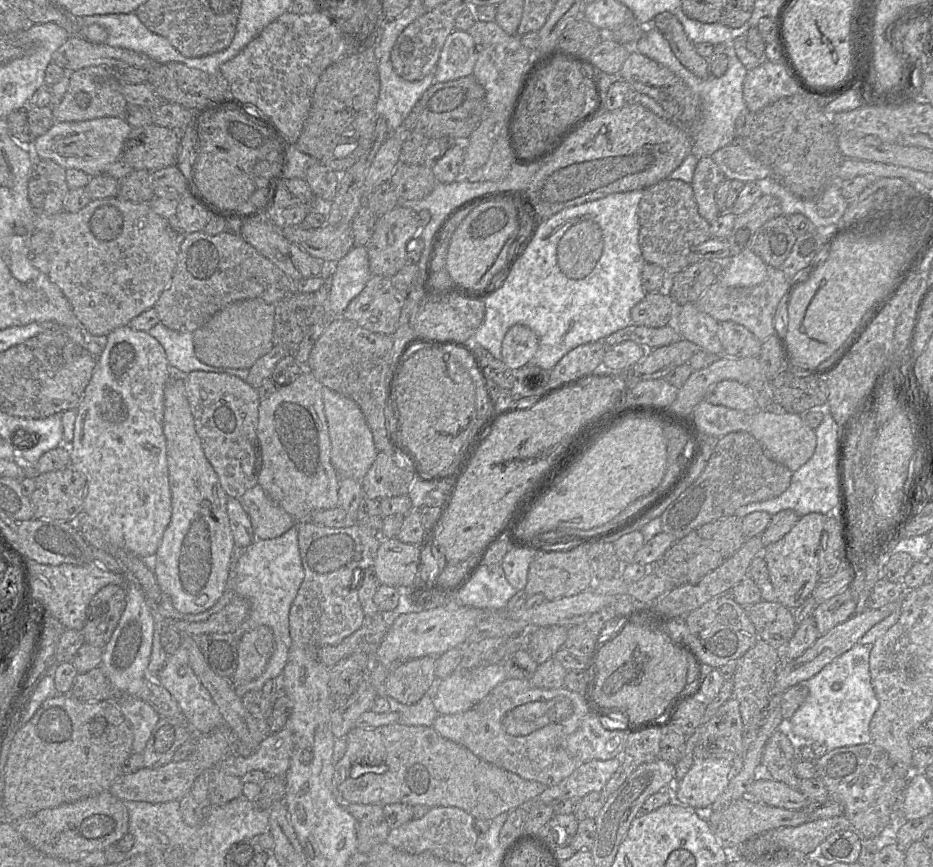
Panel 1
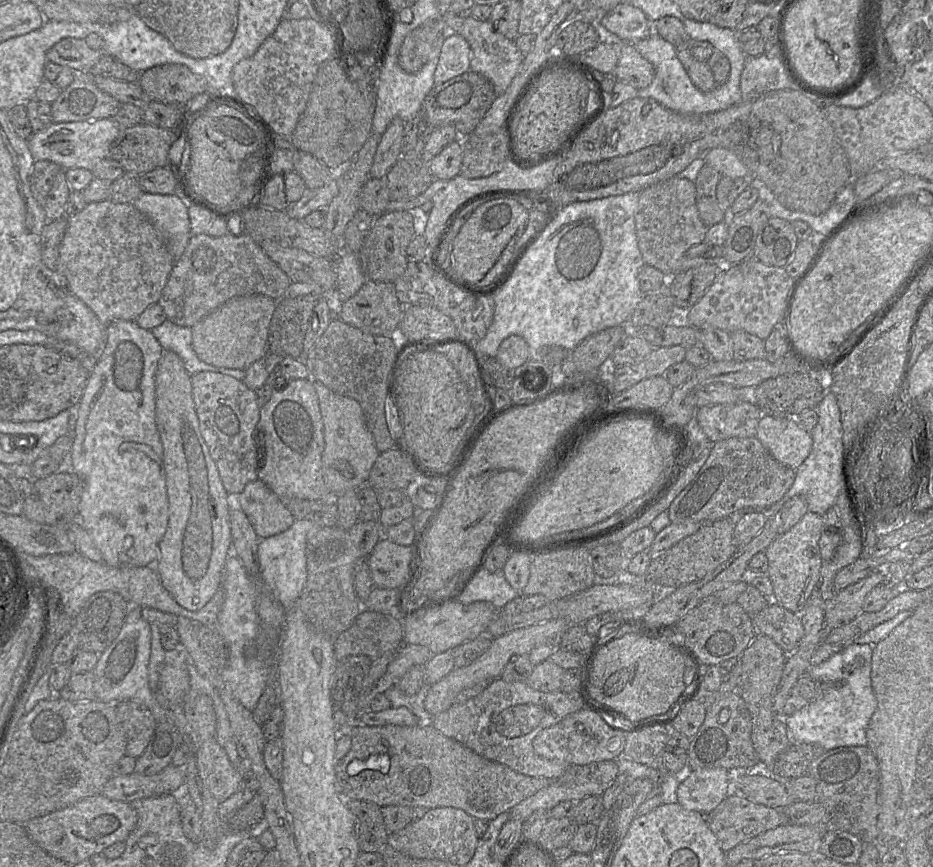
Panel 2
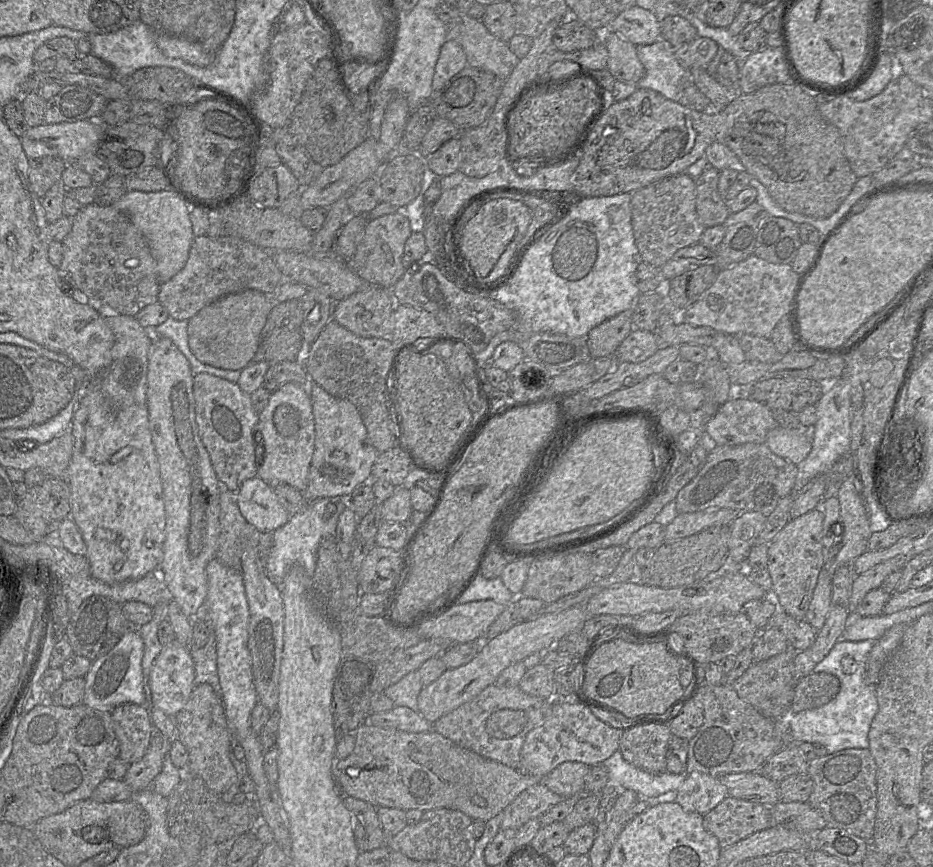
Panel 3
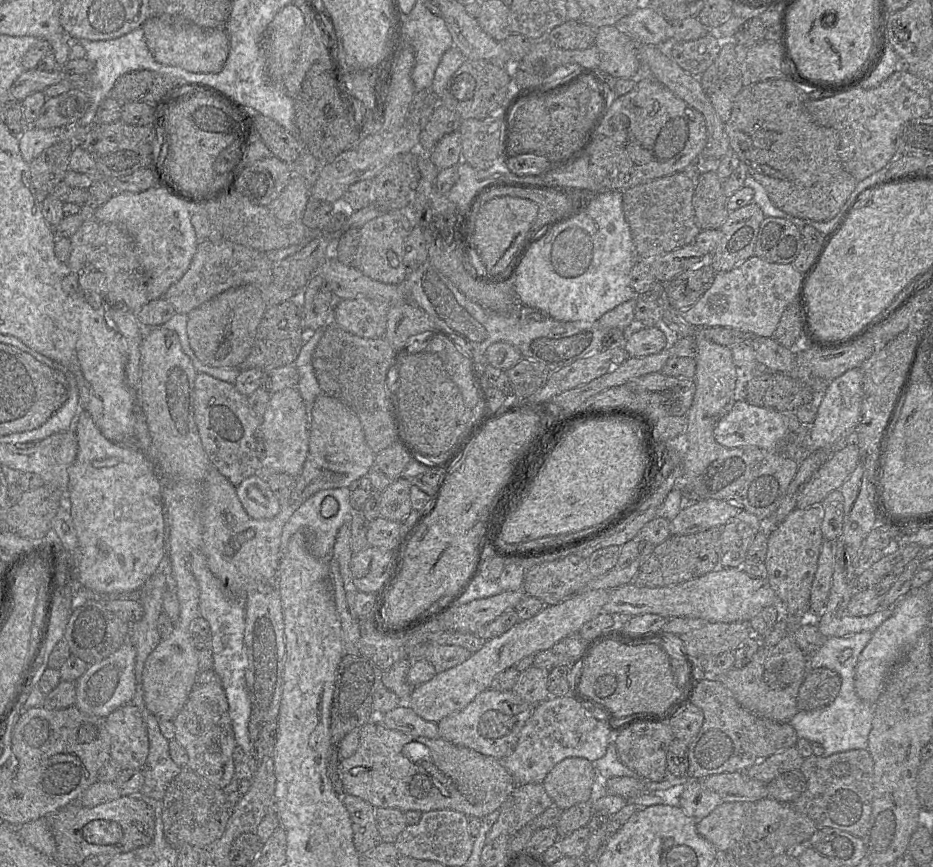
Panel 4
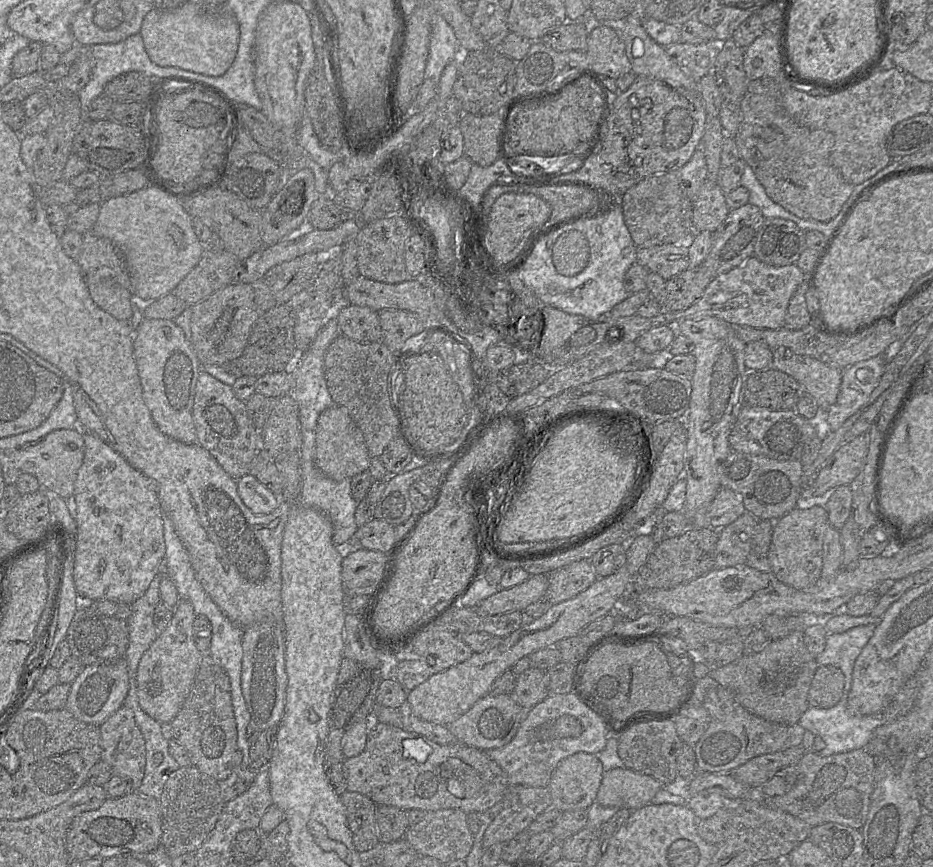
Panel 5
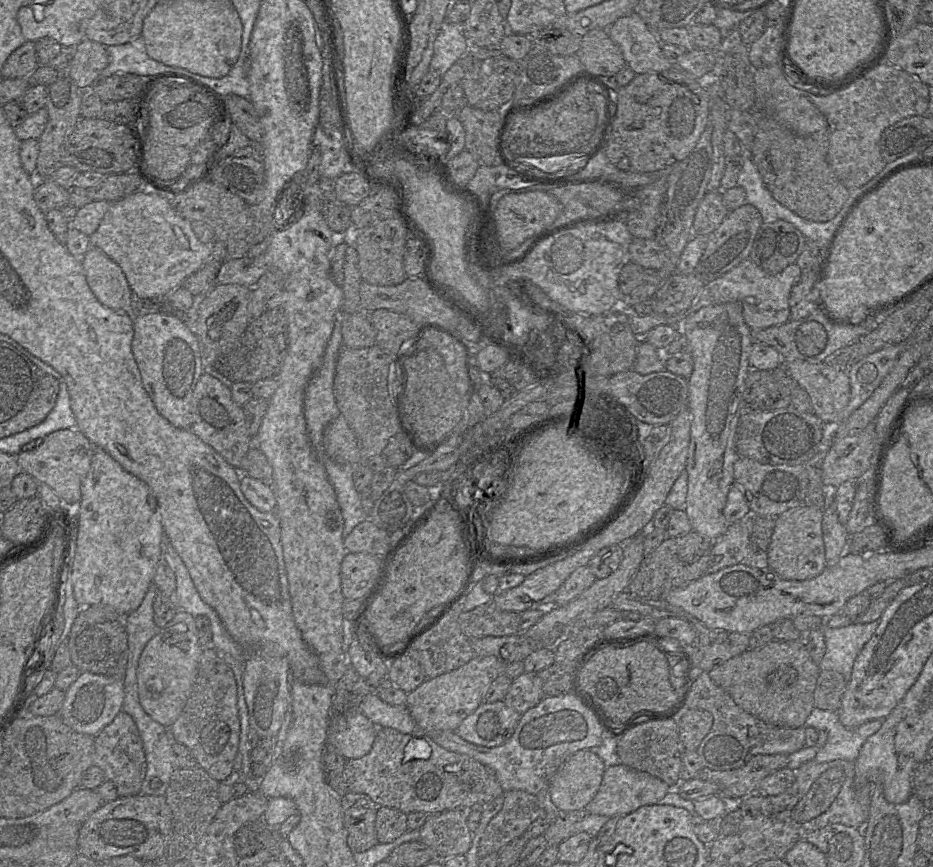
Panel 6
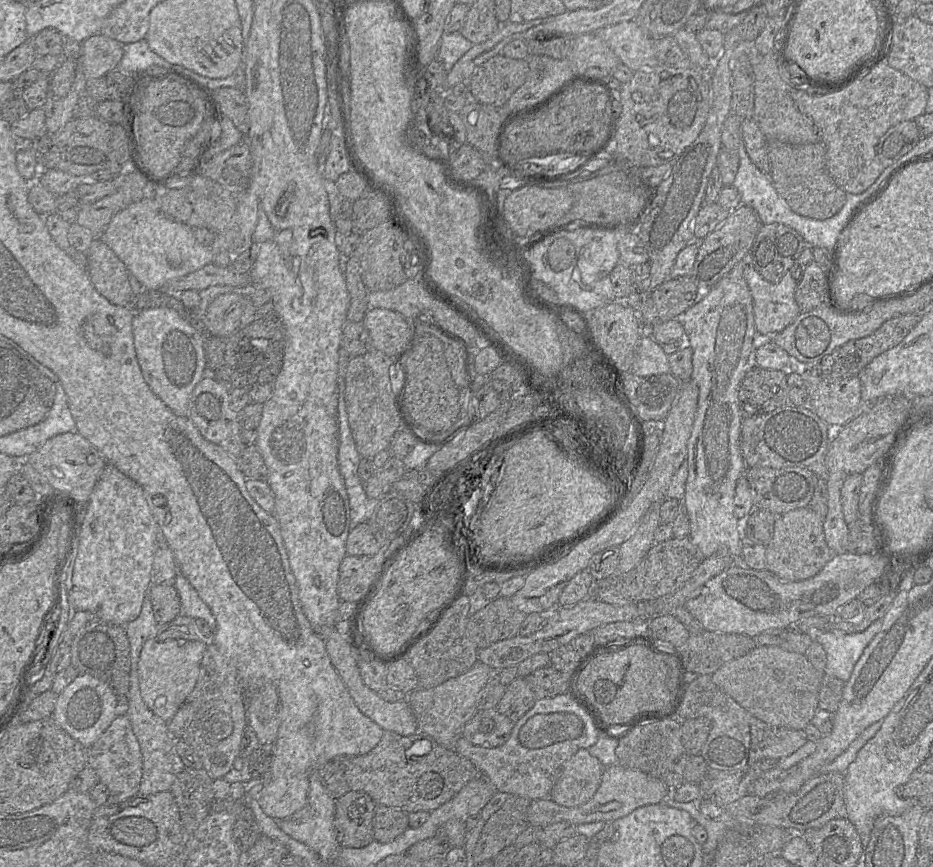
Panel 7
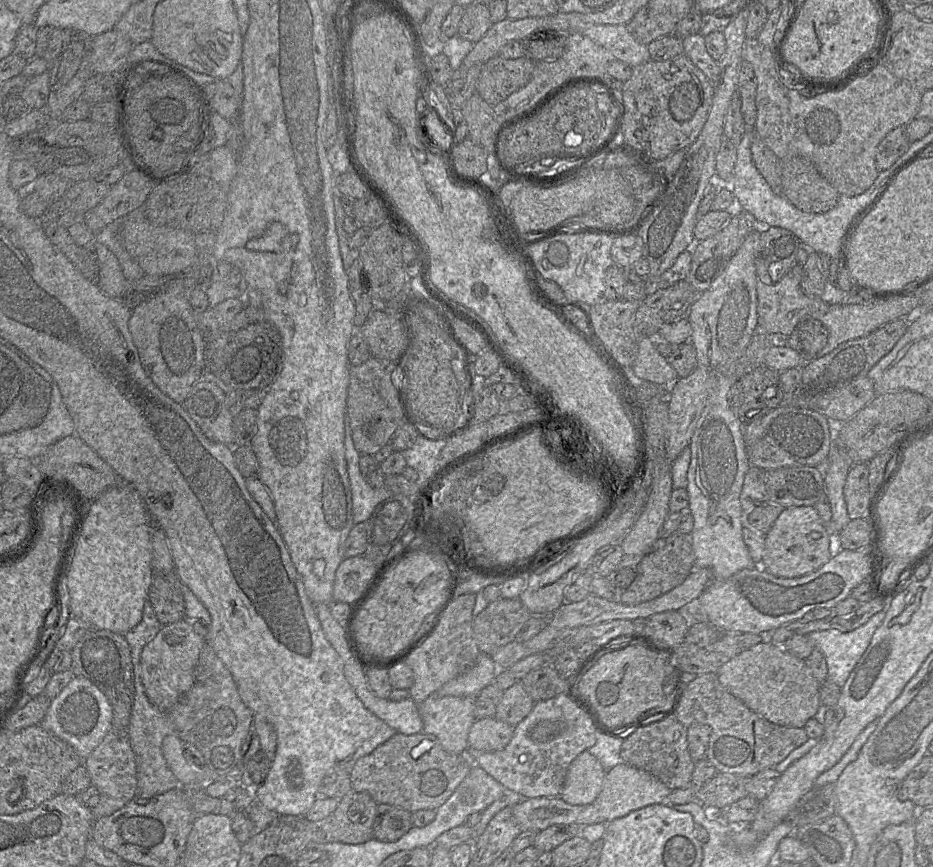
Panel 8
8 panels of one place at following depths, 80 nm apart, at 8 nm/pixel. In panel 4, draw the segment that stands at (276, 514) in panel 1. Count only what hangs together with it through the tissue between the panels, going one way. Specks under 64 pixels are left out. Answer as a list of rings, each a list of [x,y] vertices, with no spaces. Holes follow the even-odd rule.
[[[258,474],[244,479],[235,490],[245,512],[253,519],[269,519],[280,510],[278,499]]]

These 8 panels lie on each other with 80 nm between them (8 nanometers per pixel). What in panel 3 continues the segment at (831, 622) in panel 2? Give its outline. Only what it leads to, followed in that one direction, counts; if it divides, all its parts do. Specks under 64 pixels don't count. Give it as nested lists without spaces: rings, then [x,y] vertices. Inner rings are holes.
[[[897,555],[858,575],[852,584],[849,613],[856,612],[856,608],[868,592],[879,588],[884,579],[891,573],[903,570],[912,558],[913,556]]]

